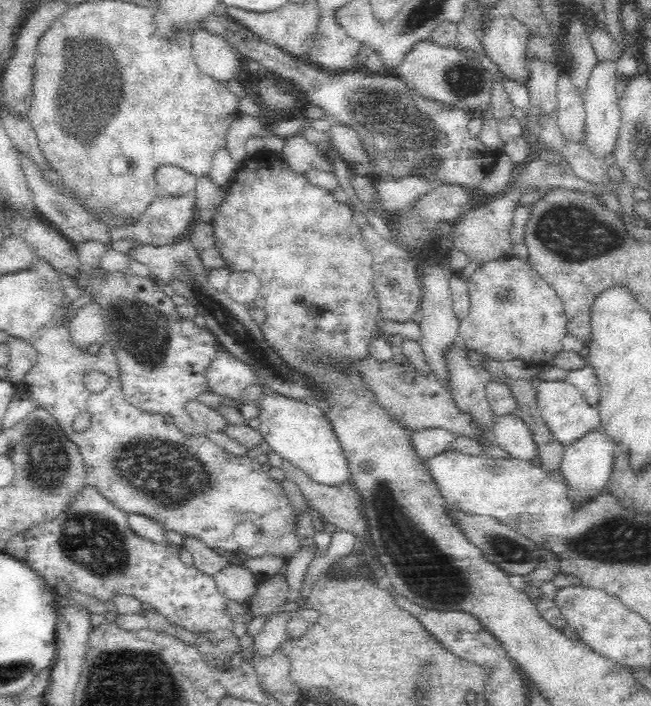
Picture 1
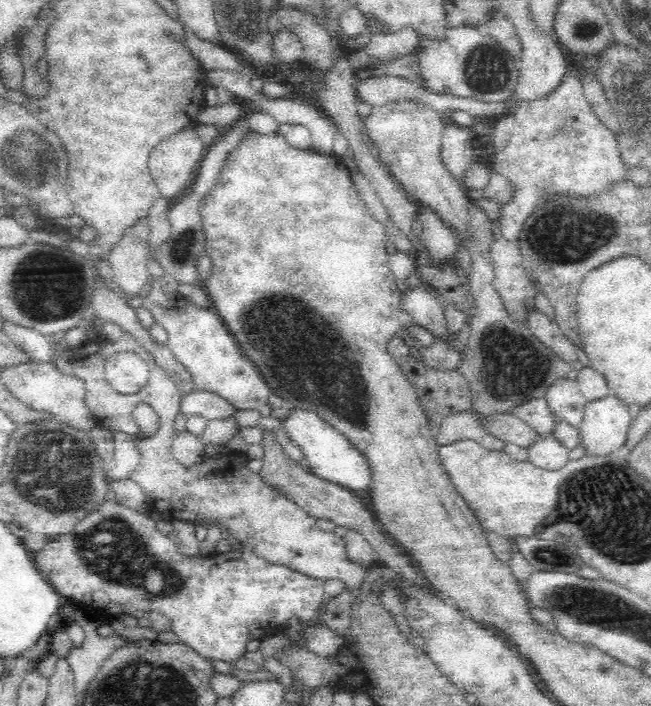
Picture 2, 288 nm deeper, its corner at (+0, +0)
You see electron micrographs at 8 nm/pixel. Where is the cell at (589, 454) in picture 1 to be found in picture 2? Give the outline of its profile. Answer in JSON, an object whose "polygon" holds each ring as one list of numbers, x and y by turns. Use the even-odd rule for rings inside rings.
{"polygon":[[612,394,604,400,590,402,584,410,584,418,578,428,578,446,584,448,584,452,586,452,584,456,586,458,608,458,616,452,620,452,628,442,632,420,634,420,634,414,630,410,626,410,616,398,612,398]]}

